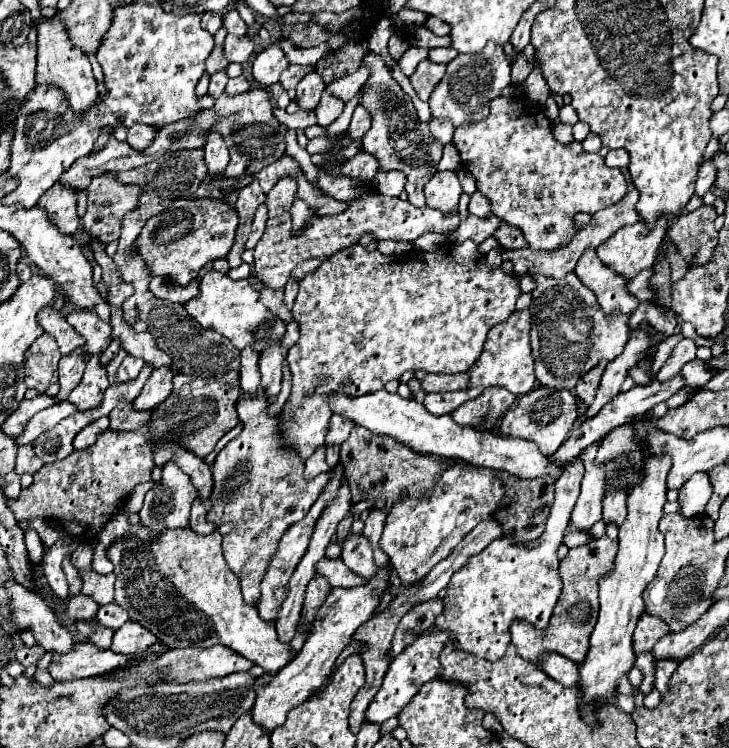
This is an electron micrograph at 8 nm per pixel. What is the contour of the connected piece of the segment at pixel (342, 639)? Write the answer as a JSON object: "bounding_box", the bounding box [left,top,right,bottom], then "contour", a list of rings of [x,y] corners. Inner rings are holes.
{"bounding_box":[253,568,389,730],"contour":[[[381,568],[377,572],[377,576],[373,580],[369,580],[367,584],[355,586],[355,588],[335,588],[327,596],[325,604],[317,612],[313,630],[307,636],[305,646],[301,648],[297,658],[293,662],[289,662],[285,668],[281,668],[275,676],[267,674],[267,676],[257,678],[257,682],[255,682],[257,700],[253,706],[255,724],[263,726],[265,730],[277,728],[279,724],[285,722],[287,712],[291,708],[295,708],[297,704],[307,700],[315,690],[319,690],[325,684],[325,680],[333,674],[333,666],[335,666],[339,652],[343,652],[343,648],[347,648],[355,630],[373,616],[387,584],[389,584],[389,570]]]}

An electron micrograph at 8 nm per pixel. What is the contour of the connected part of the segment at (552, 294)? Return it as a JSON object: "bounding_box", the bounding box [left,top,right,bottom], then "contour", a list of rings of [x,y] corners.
{"bounding_box":[529,274,631,390],"contour":[[[567,274],[561,280],[547,278],[547,276],[533,276],[537,282],[533,296],[533,304],[529,306],[533,324],[531,324],[531,346],[533,346],[533,356],[535,356],[535,374],[537,382],[547,388],[557,388],[557,390],[573,390],[577,380],[589,372],[593,366],[597,366],[599,360],[613,360],[623,352],[623,346],[629,340],[631,328],[629,328],[629,314],[623,312],[611,312],[611,316],[605,316],[599,308],[599,302],[595,294],[583,286],[575,274]]]}

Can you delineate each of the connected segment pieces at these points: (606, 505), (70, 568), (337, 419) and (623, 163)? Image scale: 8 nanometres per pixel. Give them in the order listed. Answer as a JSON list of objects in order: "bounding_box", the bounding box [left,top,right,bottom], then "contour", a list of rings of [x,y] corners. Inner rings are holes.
[{"bounding_box":[603,490,627,526],"contour":[[[623,490],[607,492],[603,498],[603,520],[615,522],[617,526],[621,526],[625,522],[625,516],[627,516],[625,500],[627,500],[627,492],[623,492]]]},{"bounding_box":[63,558,81,596],"contour":[[[67,558],[63,562],[63,570],[67,574],[67,582],[69,582],[69,594],[71,596],[77,596],[81,592],[81,580],[79,580],[79,574],[77,574],[77,568],[71,564],[71,560]]]},{"bounding_box":[325,414,355,446],"contour":[[[333,414],[333,418],[331,418],[331,430],[327,434],[327,442],[325,444],[327,446],[329,444],[343,444],[343,440],[347,440],[347,436],[349,436],[349,432],[351,432],[353,426],[355,426],[355,422],[345,420],[339,414]]]},{"bounding_box":[605,150,629,170],"contour":[[[609,150],[609,154],[605,156],[605,164],[611,168],[625,170],[629,166],[629,154],[625,150]]]}]

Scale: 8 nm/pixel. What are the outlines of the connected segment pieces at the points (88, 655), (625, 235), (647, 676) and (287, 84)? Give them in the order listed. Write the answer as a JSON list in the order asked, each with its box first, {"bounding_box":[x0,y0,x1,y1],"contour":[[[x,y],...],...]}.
[{"bounding_box":[49,642,129,682],"contour":[[[81,642],[69,654],[53,654],[49,672],[53,680],[63,682],[63,680],[109,674],[115,668],[123,668],[127,664],[129,660],[123,654],[95,648],[95,644],[91,642]]]},{"bounding_box":[597,220,667,280],"contour":[[[659,220],[655,230],[651,230],[647,236],[641,234],[643,230],[643,222],[623,226],[603,244],[599,244],[597,254],[603,264],[613,268],[619,276],[627,280],[637,276],[641,270],[651,268],[659,252],[659,244],[663,242],[663,236],[667,232],[667,220]]]},{"bounding_box":[635,652,655,694],"contour":[[[641,652],[641,654],[637,654],[637,658],[635,658],[635,666],[643,672],[641,692],[649,694],[649,692],[651,692],[651,688],[653,688],[653,678],[655,678],[655,674],[653,674],[655,662],[651,660],[651,652]]]},{"bounding_box":[281,66,315,90],"contour":[[[289,66],[289,68],[281,74],[281,84],[283,84],[283,88],[285,88],[285,90],[295,88],[295,86],[299,84],[299,80],[301,80],[303,76],[307,76],[307,72],[311,72],[311,70],[315,70],[315,68],[313,68],[313,66]]]}]

